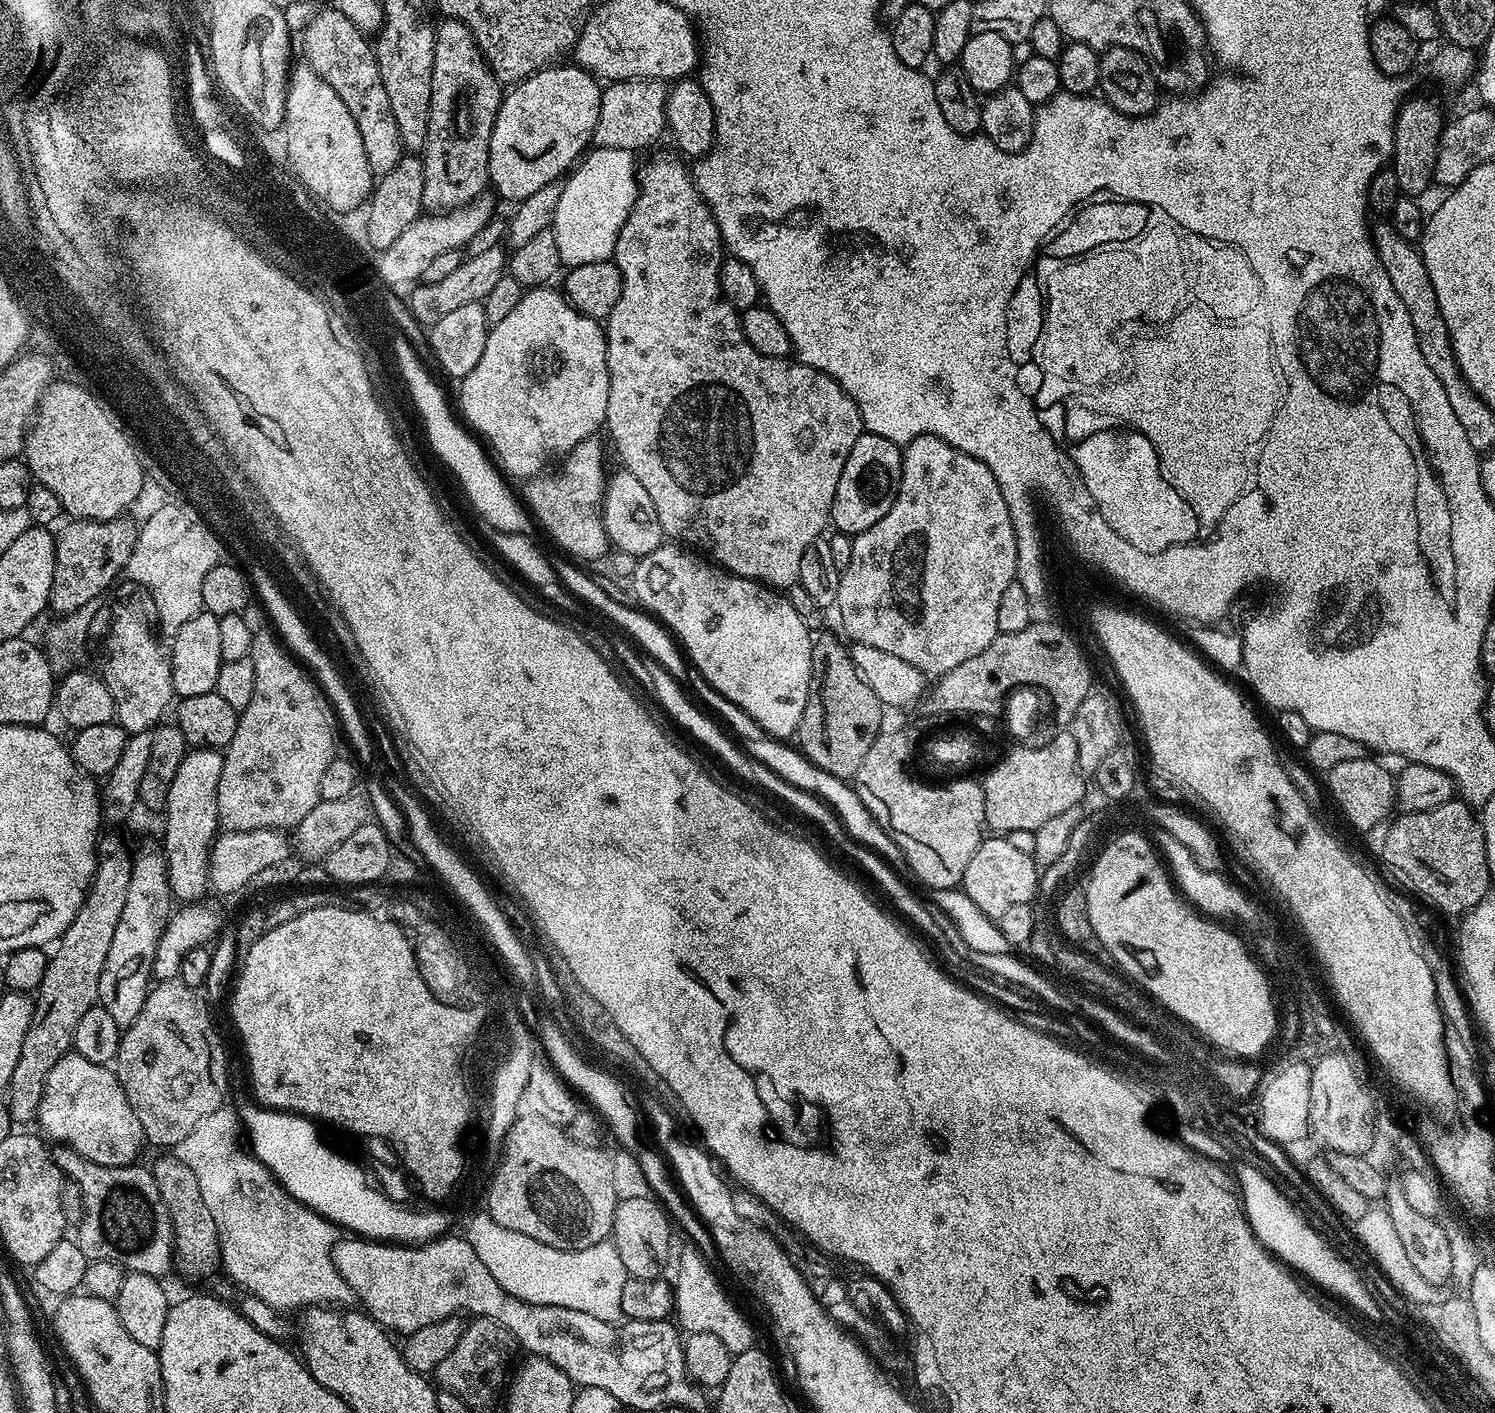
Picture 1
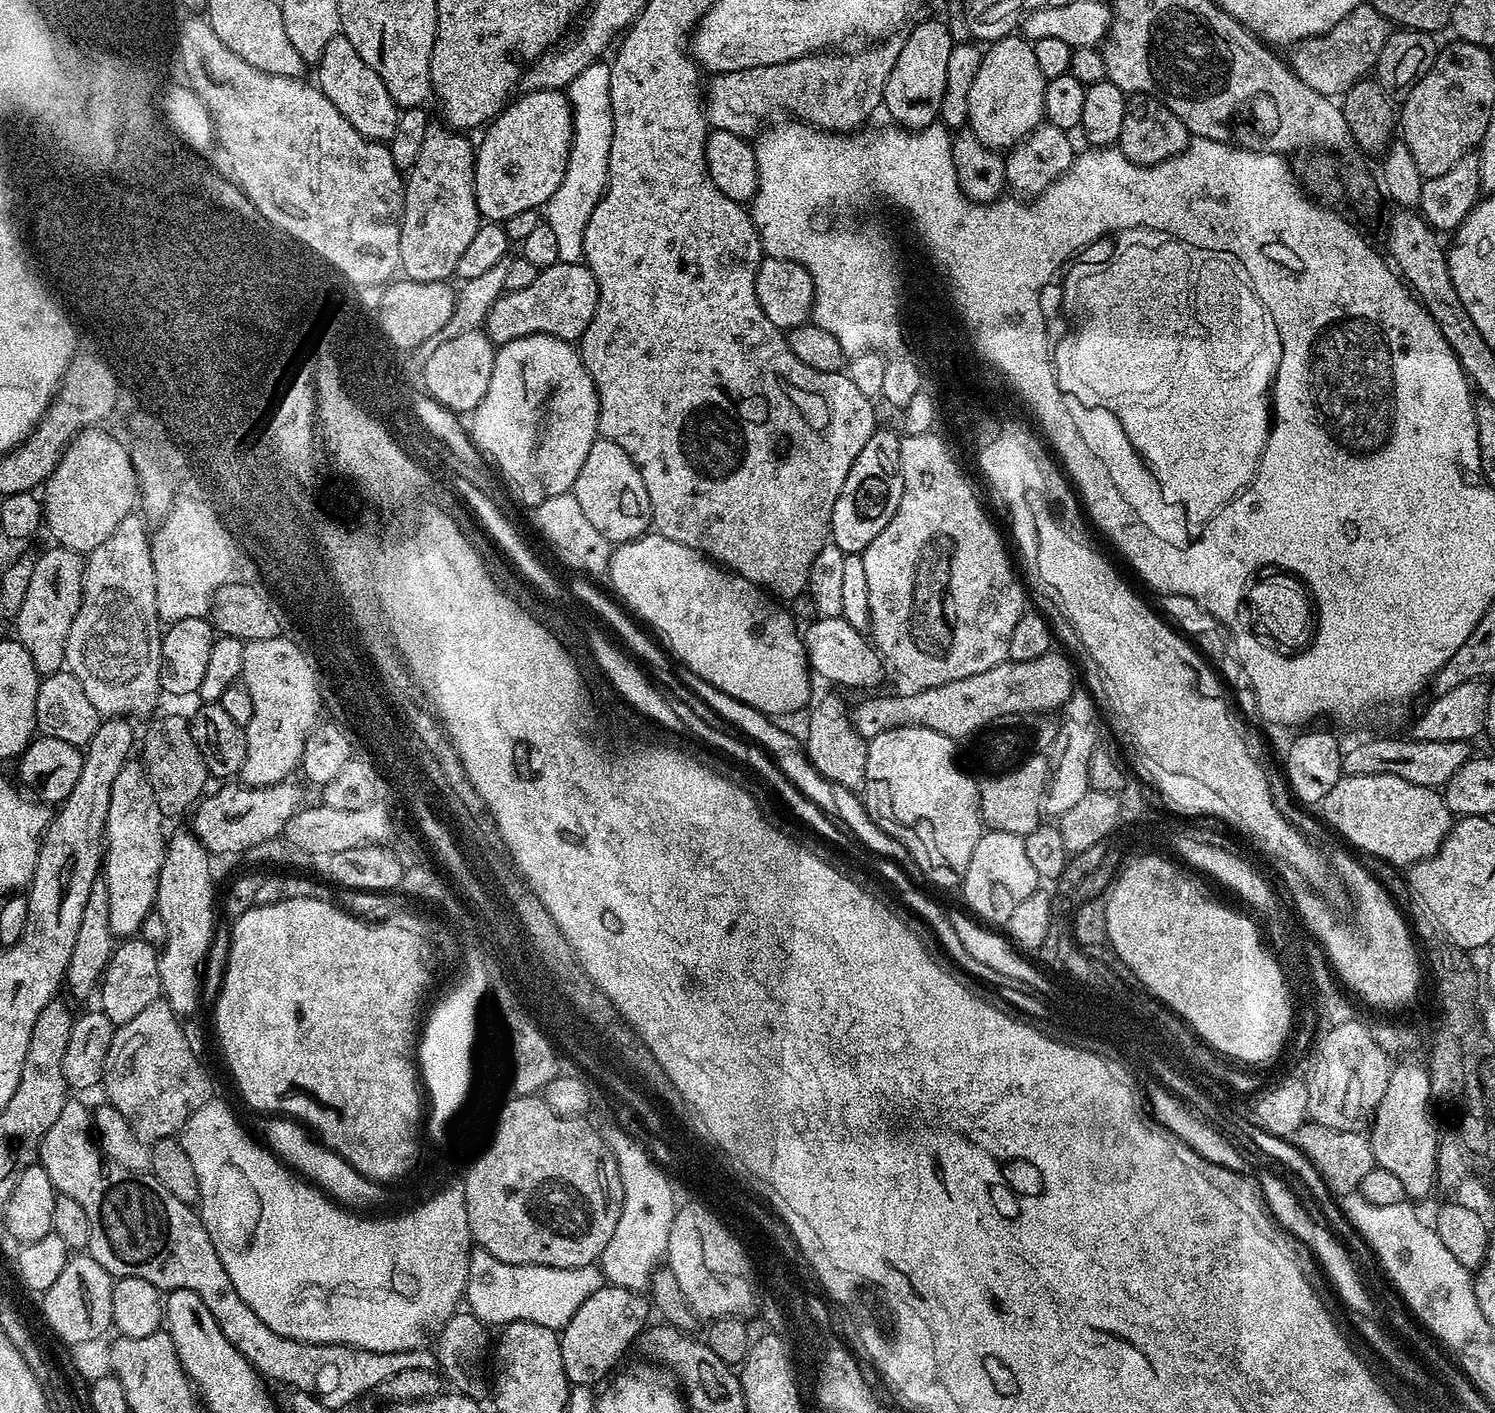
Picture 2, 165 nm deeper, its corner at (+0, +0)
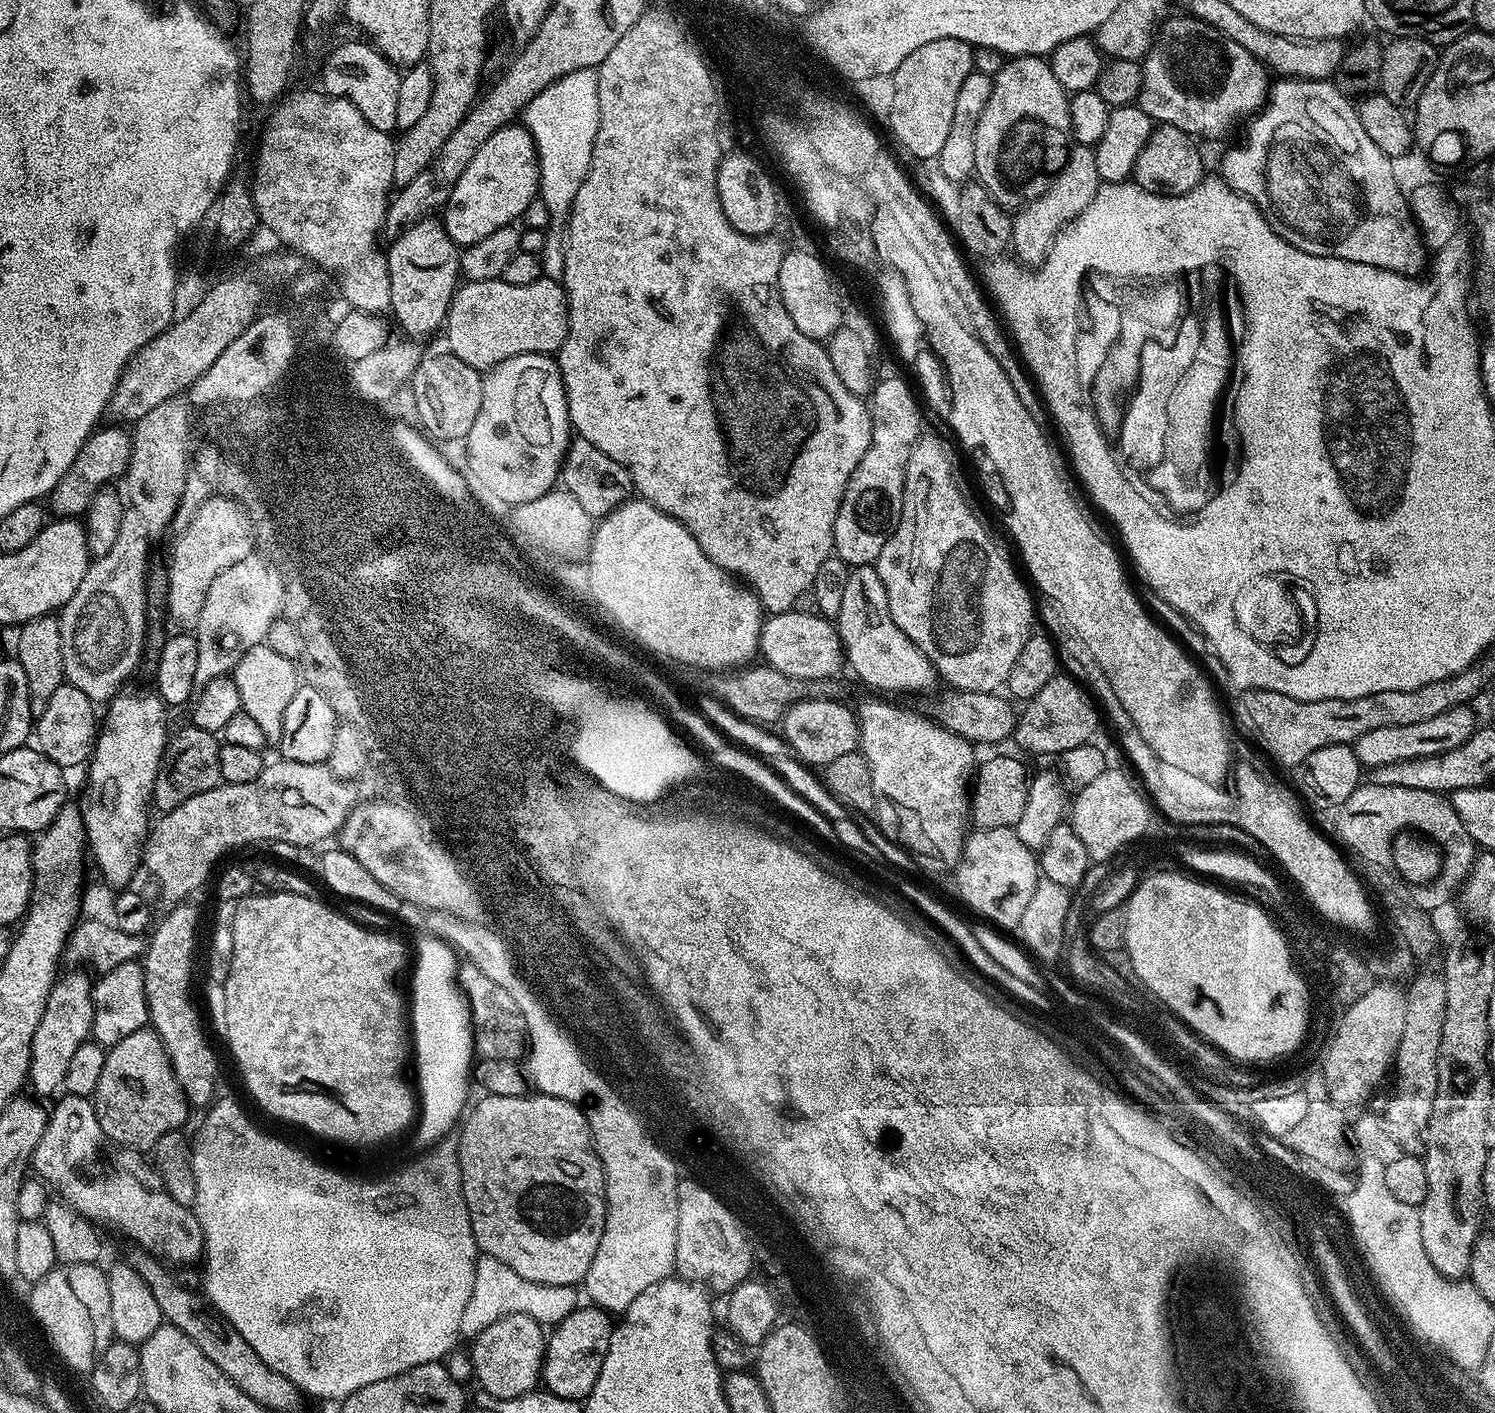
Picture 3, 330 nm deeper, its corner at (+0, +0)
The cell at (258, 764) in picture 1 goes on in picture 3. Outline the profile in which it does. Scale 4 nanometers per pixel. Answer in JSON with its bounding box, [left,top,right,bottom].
[234,643,297,742]

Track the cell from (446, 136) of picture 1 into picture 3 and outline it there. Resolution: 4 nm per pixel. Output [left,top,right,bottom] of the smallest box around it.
[386,218,461,338]

